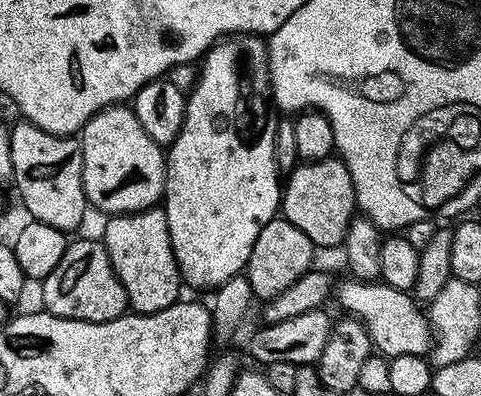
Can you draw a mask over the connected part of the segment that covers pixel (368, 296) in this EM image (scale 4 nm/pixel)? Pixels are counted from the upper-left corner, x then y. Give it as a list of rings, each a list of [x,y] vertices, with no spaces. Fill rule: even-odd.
[[[351,277],[338,286],[338,297],[342,307],[347,310],[344,312],[365,324],[374,348],[386,358],[402,356],[403,353],[426,356],[430,352],[433,328],[424,310],[419,309],[418,302],[408,292],[387,286],[383,281],[369,283]]]

